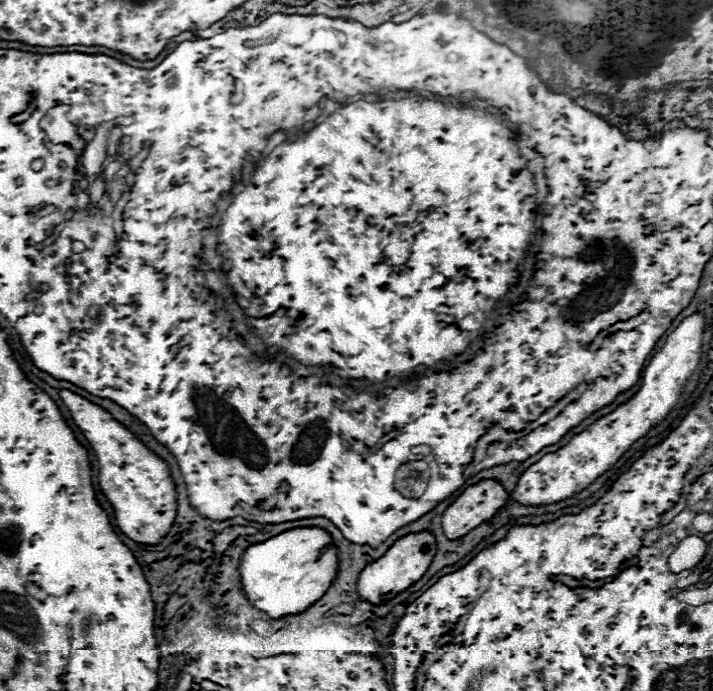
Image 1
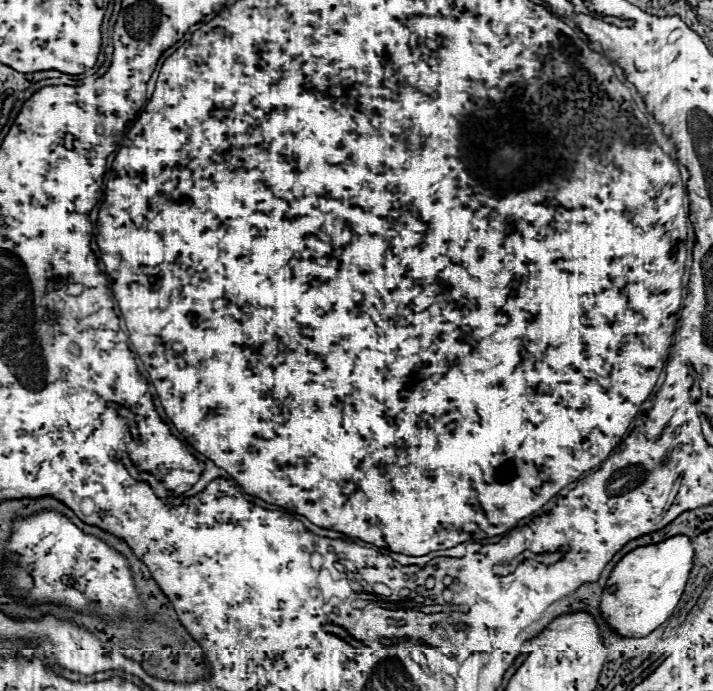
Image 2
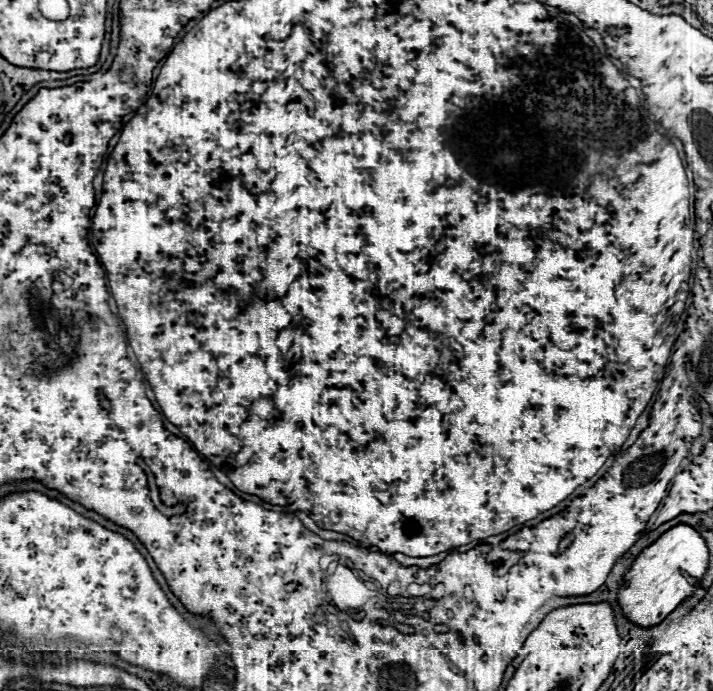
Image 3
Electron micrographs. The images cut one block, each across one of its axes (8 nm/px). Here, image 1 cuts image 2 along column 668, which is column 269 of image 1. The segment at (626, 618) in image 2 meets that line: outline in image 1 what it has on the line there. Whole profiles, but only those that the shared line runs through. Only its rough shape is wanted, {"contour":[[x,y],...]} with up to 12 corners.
{"contour":[[292,528],[242,554],[248,600],[298,614],[338,574],[332,534]]}

